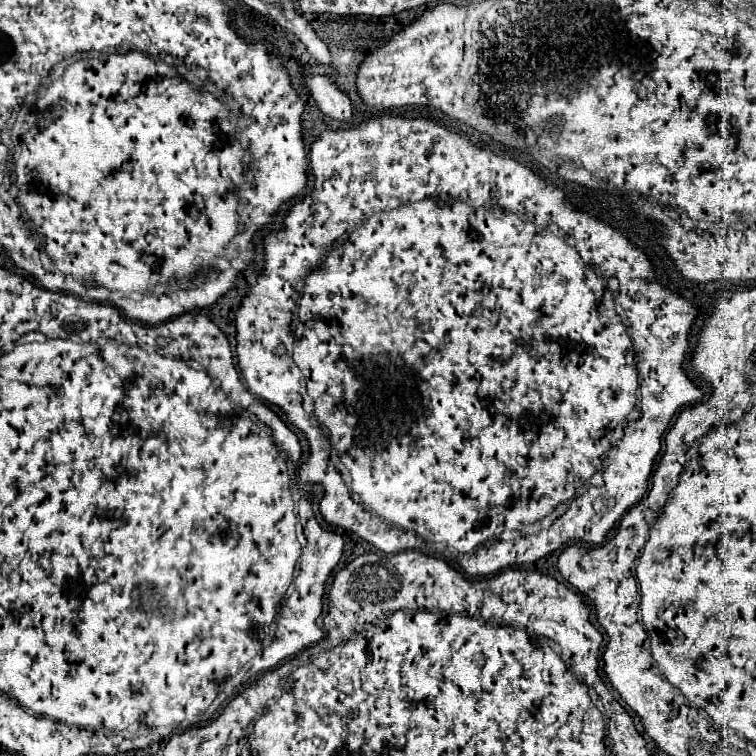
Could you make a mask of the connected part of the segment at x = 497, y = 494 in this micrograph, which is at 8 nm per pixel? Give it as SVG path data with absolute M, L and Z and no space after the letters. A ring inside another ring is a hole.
M380 116L380 118L372 118L372 120L368 120L368 122L364 122L364 124L362 124L362 126L358 126L358 128L350 128L350 130L326 130L326 132L324 132L324 134L322 134L322 136L320 136L320 138L318 138L318 140L316 140L316 142L314 142L314 144L312 144L312 148L310 148L310 156L308 156L308 170L310 170L310 174L312 174L312 178L314 178L314 190L312 190L312 192L310 192L310 194L306 194L306 198L302 198L302 200L300 200L300 202L296 202L296 204L294 204L294 206L292 206L292 208L290 208L290 212L288 212L288 216L286 216L286 220L284 220L284 230L282 230L282 232L274 232L274 234L270 234L270 236L266 236L266 240L264 240L264 248L266 248L266 268L264 268L264 274L262 274L262 276L260 276L260 278L258 278L258 282L256 282L256 286L254 286L254 288L252 288L252 290L250 290L250 292L248 292L248 296L246 296L246 298L244 298L244 300L242 300L242 306L240 306L240 310L238 310L238 312L236 312L236 328L238 328L238 336L236 336L236 338L238 338L238 348L236 348L236 352L238 352L238 366L240 366L240 368L242 368L242 376L244 376L244 380L246 380L246 384L248 384L248 390L250 390L250 394L252 394L252 396L254 396L254 398L260 398L260 400L266 400L266 402L268 402L268 404L276 404L276 406L278 406L278 408L280 408L280 410L284 410L284 412L286 412L286 414L288 414L288 420L290 420L290 422L292 422L292 424L294 424L294 426L302 426L302 430L304 430L304 432L306 432L306 436L308 436L308 442L310 442L310 456L308 456L308 460L306 460L306 464L304 464L304 466L302 466L302 468L300 468L300 478L302 478L302 482L314 482L314 484L322 484L322 486L324 486L324 498L322 498L322 500L320 500L320 512L322 512L322 516L324 516L324 518L326 518L326 520L328 520L328 522L330 522L330 524L332 524L332 526L342 526L342 528L346 528L346 530L352 530L352 532L354 532L354 534L358 534L358 536L360 536L360 538L364 538L364 540L366 540L366 542L370 542L370 544L372 544L372 546L376 546L376 548L378 548L378 550L382 550L382 548L384 548L384 550L382 550L382 552L386 552L386 554L392 554L392 552L404 552L404 550L419 550L419 551L424 551L424 550L428 550L428 548L429 548L429 549L431 549L431 545L432 545L432 544L434 544L434 543L435 543L435 545L433 545L433 546L432 546L432 548L434 548L434 549L436 549L436 550L437 550L437 552L438 552L438 553L439 553L439 554L440 554L440 556L442 556L442 557L444 557L444 558L445 558L445 557L448 557L448 556L447 556L447 554L445 554L445 550L446 550L446 552L447 552L447 553L449 553L449 552L453 552L453 551L454 551L454 552L462 552L462 556L458 556L458 560L456 560L456 564L458 564L458 566L460 566L460 568L462 568L462 570L464 570L464 572L466 572L466 574L468 574L468 576L490 576L490 574L496 574L496 572L500 572L500 570L504 570L504 568L512 568L512 566L522 566L522 564L532 564L532 562L536 562L536 560L540 560L540 558L544 558L544 556L548 556L548 554L550 554L550 552L554 552L554 550L556 550L556 548L560 548L560 546L564 546L564 544L572 544L572 542L588 542L588 544L598 544L598 542L602 542L602 540L604 540L604 536L606 536L606 534L608 534L608 532L610 532L610 528L612 528L612 526L614 526L614 522L616 522L616 520L618 520L618 518L620 518L620 516L622 516L622 514L624 514L624 512L626 512L626 510L628 510L628 508L632 508L632 506L634 506L634 504L636 504L636 502L640 502L640 500L642 500L642 496L644 496L644 494L646 494L646 490L648 490L648 476L650 476L650 474L652 474L652 470L654 470L654 462L656 462L656 456L658 456L658 452L660 452L660 448L662 448L662 436L664 436L664 432L666 432L666 430L668 430L668 426L670 426L670 420L672 420L672 418L674 418L674 414L676 414L676 410L678 410L678 408L680 408L680 406L686 406L686 404L690 404L690 402L698 402L698 400L700 400L700 398L702 398L702 390L700 390L700 388L698 388L698 386L694 386L694 382L692 382L692 380L690 380L690 378L688 378L688 376L686 376L686 374L684 374L684 370L682 370L682 362L684 362L684 354L686 354L686 348L688 348L688 332L690 332L690 326L692 326L692 322L694 322L694 318L696 318L696 308L694 308L694 306L692 306L692 304L690 304L690 302L686 302L686 300L684 300L684 298L680 298L680 296L676 296L676 294L674 294L674 292L670 292L670 290L666 290L666 288L662 288L662 284L658 284L658 282L656 282L656 280L654 280L654 270L652 270L652 266L650 266L650 262L648 262L648 258L646 258L646 254L644 254L644 252L642 252L642 250L638 250L638 248L636 248L636 246L630 246L630 242L628 242L628 240L626 240L626 238L624 238L624 236L622 236L622 234L620 234L620 232L616 232L616 230L614 230L614 228L610 228L610 226L608 226L608 224L604 224L604 222L600 222L600 219L598 219L598 218L596 218L596 217L595 217L595 216L592 216L592 215L590 215L590 214L589 214L589 213L586 213L586 212L578 212L578 210L574 210L574 208L572 208L572 204L568 204L568 202L564 202L564 192L562 192L562 190L558 190L558 188L554 188L554 186L548 186L548 184L544 184L544 182L542 182L542 180L540 180L540 178L538 178L538 176L536 176L536 174L534 174L534 172L532 172L532 170L530 170L530 168L526 168L526 166L522 166L522 164L520 164L520 163L519 163L519 162L516 162L516 160L514 160L514 159L513 159L513 158L511 158L511 157L509 157L509 156L506 156L506 155L496 155L496 154L495 154L495 153L492 153L492 152L484 152L484 150L480 150L480 148L476 148L476 146L474 146L474 144L472 144L472 142L470 142L470 140L468 140L468 138L464 138L464 136L460 136L460 134L454 134L454 132L450 132L450 130L446 130L446 128L444 128L444 126L440 126L440 124L436 124L436 122L432 122L432 120L424 120L424 118L416 118L416 120L406 120L406 118L400 118L400 116ZM362 216L370 216L370 218L368 218L368 220L366 220L366 222L364 222L364 226L362 226L362 228L358 228L358 224L362 224ZM558 224L560 224L560 236L562 236L562 238L564 238L564 240L566 240L566 242L568 242L568 244L570 244L570 246L572 246L572 248L570 248L570 246L568 246L568 244L566 244L566 242L564 242L564 240L562 240L562 238L560 238L560 236L554 236L554 234L550 234L550 232L548 232L548 230L544 230L544 228L538 228L538 226L537 226L537 225L546 225L546 226L548 226L548 228L554 228L554 232L558 232ZM354 228L358 228L358 230L356 230L356 232L354 232L354 234L350 234L350 236L348 236L348 238L346 238L346 240L340 240L340 242L336 242L336 246L334 246L334 248L332 248L332 252L330 252L330 254L328 254L328 258L326 258L326 248L330 248L330 244L334 244L334 240L338 240L338 236L342 236L342 234L344 234L344 232L352 232L352 230L354 230ZM610 278L616 278L616 280L618 280L618 282L620 282L620 286L618 286L618 290L616 290L616 291L615 291L615 292L613 292L613 291L611 291L611 290L608 290L608 288L607 288L607 285L608 285L608 281L609 281L609 279L610 279ZM302 280L306 280L306 288L304 288L304 296L302 296L302 300L300 300L300 288L298 288L298 284L300 284L300 282L302 282ZM298 300L300 300L300 326L298 326L298 328L296 328L296 342L294 342L294 334L292 334L292 332L290 332L290 320L294 320L294 316L298 316ZM288 342L294 342L294 360L292 360L292 358L290 358L290 356L288 356L288 352L286 352L286 354L284 354L284 356L278 356L278 354L276 354L276 350L278 350L278 346L288 346ZM294 362L296 362L296 366L298 366L298 368L300 368L300 370L302 370L302 374L304 374L304 376L306 376L306 388L308 388L308 394L310 394L310 396L312 396L312 398L314 398L314 412L316 412L316 418L318 418L318 422L320 422L320 424L322 424L322 426L326 426L326 428L328 428L328 434L330 434L330 440L328 440L328 438L326 438L326 436L324 436L324 428L316 428L316 422L314 422L314 420L312 420L312 416L310 416L310 414L306 414L306 412L304 412L304 408L302 408L302 396L300 396L300 392L298 392L298 382L296 382L296 376L294 376L294 372L292 372L292 370L294 370ZM618 425L621 425L621 426L622 426L622 428L623 428L623 432L622 432L622 438L620 438L620 440L618 440L618 442L616 442L616 445L611 445L611 443L610 443L610 436L611 436L611 431L612 431L612 430L613 430L613 429L614 429L614 428L616 428L616 427L617 427L617 426L618 426ZM600 458L602 458L602 468L600 468L600 472L598 472L598 474L600 474L600 483L597 483L597 484L596 484L596 483L592 483L592 482L591 482L591 477L592 477L592 474L594 474L594 472L596 472L596 470L598 470L598 466L600 466ZM545 518L549 518L549 522L548 522L548 524L542 524L542 520L543 520L543 519L545 519ZM528 524L530 524L530 528L526 528L526 530L524 530L524 532L514 532L514 538L510 538L510 540L492 540L492 538L498 538L498 536L500 536L500 534L502 534L502 532L504 532L504 530L522 530L522 528L524 528L524 526L528 526Z

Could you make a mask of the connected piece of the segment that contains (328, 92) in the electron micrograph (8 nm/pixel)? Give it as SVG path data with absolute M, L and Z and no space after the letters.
M310 74L306 78L306 84L312 92L312 98L316 100L316 104L320 106L320 110L338 120L338 122L352 122L352 104L350 98L340 92L326 76L316 76Z

